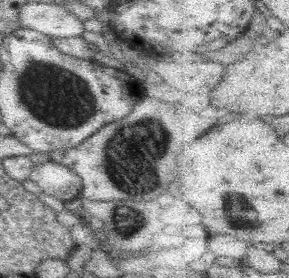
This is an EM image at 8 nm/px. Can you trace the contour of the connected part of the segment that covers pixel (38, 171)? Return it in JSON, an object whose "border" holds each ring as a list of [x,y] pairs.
{"border":[[[48,161],[33,165],[29,179],[38,185],[41,192],[62,202],[80,196],[80,177],[63,164]]]}

